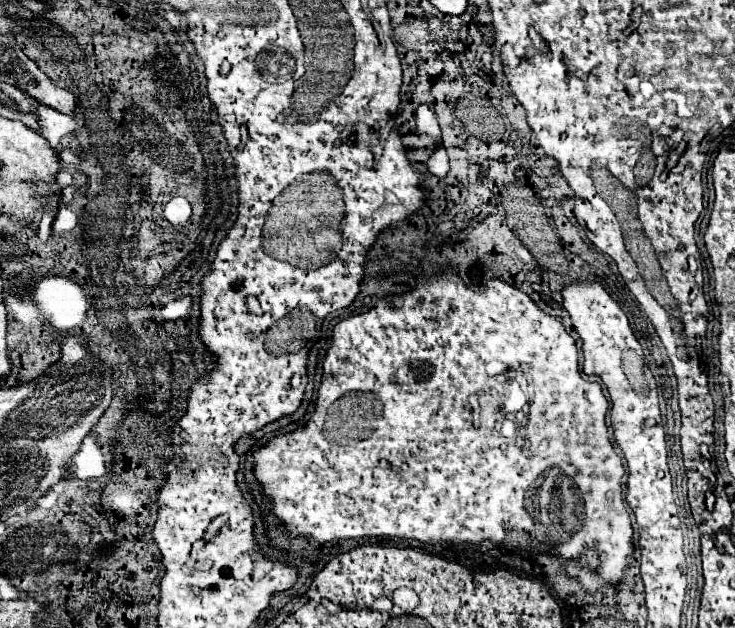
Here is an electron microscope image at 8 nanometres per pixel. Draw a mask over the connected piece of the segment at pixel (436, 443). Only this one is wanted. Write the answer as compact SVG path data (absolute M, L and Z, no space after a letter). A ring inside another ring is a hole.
M454 272L418 280L420 284L416 290L380 300L374 310L336 324L332 348L324 358L322 386L310 422L304 428L278 436L266 446L254 450L254 474L264 488L266 500L270 502L270 512L286 524L286 532L290 536L304 536L310 542L330 542L360 536L396 536L426 544L480 544L484 540L492 540L502 542L508 548L518 546L518 542L528 542L542 554L550 554L552 558L564 562L570 578L576 578L590 590L596 590L596 586L602 582L620 582L626 574L626 558L632 552L631 518L622 498L622 476L626 470L608 438L608 402L604 392L600 384L580 376L574 338L556 318L544 314L524 292L502 280L488 282L484 294L468 290ZM470 396L478 396L476 410L470 406ZM382 460L388 462L386 468L380 466ZM424 520L434 522L424 524Z

